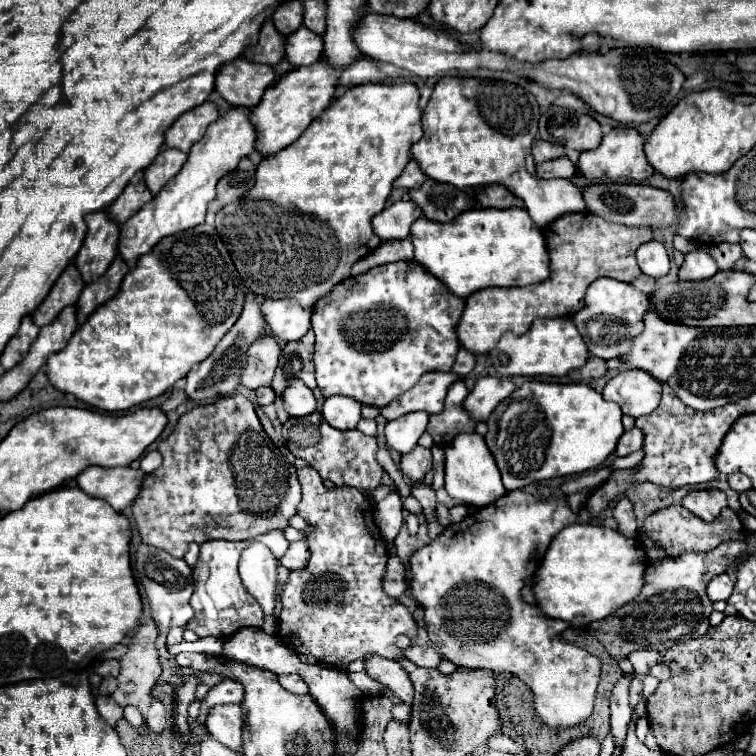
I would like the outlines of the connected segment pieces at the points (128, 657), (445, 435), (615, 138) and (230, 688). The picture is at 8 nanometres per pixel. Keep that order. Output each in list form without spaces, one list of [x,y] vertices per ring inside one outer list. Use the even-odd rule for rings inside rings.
[[[148,618],[144,624],[140,624],[136,628],[136,632],[132,636],[132,642],[128,644],[128,652],[120,658],[120,674],[116,678],[118,680],[118,688],[110,696],[120,706],[128,706],[128,704],[136,706],[142,712],[146,724],[154,732],[162,732],[166,728],[166,722],[168,722],[166,720],[166,708],[164,708],[164,704],[160,700],[152,698],[152,694],[150,694],[152,686],[156,684],[156,680],[162,674],[162,664],[158,660],[158,652],[156,652],[156,646],[154,646],[156,638],[158,638],[158,628],[156,628],[152,618]]]
[[[462,380],[454,382],[446,396],[446,406],[440,414],[430,416],[428,434],[434,438],[434,444],[440,448],[448,448],[454,440],[454,436],[462,432],[474,432],[476,420],[466,412],[464,400],[468,396],[468,388]]]
[[[628,126],[614,128],[610,134],[606,134],[602,138],[598,148],[582,152],[580,160],[578,160],[578,170],[590,180],[612,180],[612,182],[618,178],[642,182],[654,174],[654,168],[650,166],[650,162],[646,160],[646,154],[644,154],[642,134],[636,128],[628,128]]]
[[[230,678],[218,682],[216,686],[210,688],[208,696],[202,700],[202,704],[200,704],[200,716],[196,718],[196,722],[204,724],[206,716],[208,716],[208,710],[212,706],[216,706],[216,704],[240,704],[242,696],[244,696],[244,688],[238,682],[234,682]]]

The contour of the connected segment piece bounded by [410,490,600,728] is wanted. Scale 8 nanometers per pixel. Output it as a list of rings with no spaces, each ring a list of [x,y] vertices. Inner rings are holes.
[[[512,490],[500,500],[476,510],[462,522],[448,524],[436,540],[412,554],[410,560],[414,572],[410,588],[418,604],[426,610],[426,628],[430,640],[456,666],[516,674],[532,690],[534,710],[550,728],[570,728],[584,722],[592,714],[600,676],[600,660],[586,650],[564,642],[560,632],[564,632],[568,624],[560,620],[548,620],[538,606],[522,600],[520,590],[524,580],[534,576],[550,540],[572,522],[576,522],[576,514],[570,510],[566,496],[538,500],[532,494]]]

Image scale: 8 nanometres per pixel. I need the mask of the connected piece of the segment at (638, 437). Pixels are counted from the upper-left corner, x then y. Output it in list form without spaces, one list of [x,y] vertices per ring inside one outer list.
[[[632,428],[630,432],[624,432],[624,436],[618,440],[616,456],[628,456],[628,454],[640,450],[642,442],[644,442],[644,432],[640,428]]]

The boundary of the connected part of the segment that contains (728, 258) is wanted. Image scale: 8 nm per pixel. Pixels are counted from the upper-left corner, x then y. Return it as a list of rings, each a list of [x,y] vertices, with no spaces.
[[[722,242],[722,244],[714,244],[714,246],[698,246],[698,248],[708,250],[708,254],[716,260],[718,270],[734,270],[734,264],[742,258],[742,250],[738,244]]]

